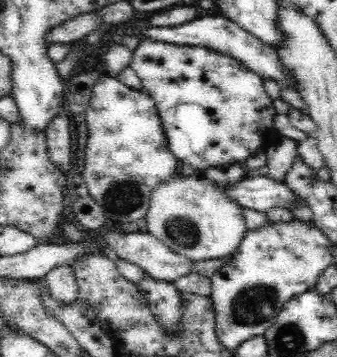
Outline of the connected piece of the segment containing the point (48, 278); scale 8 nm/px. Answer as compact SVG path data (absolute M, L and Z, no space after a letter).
M60 265L47 272L42 281L48 293L60 304L72 304L78 297L78 284L70 265Z

